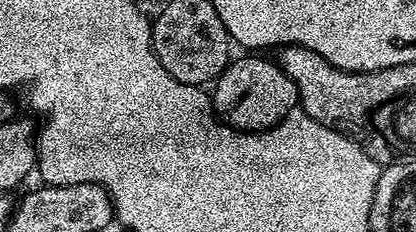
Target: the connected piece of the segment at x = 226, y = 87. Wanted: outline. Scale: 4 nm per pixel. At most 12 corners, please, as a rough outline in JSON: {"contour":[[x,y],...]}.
{"contour":[[235,58],[213,84],[214,111],[267,131],[299,102],[273,58]]}

